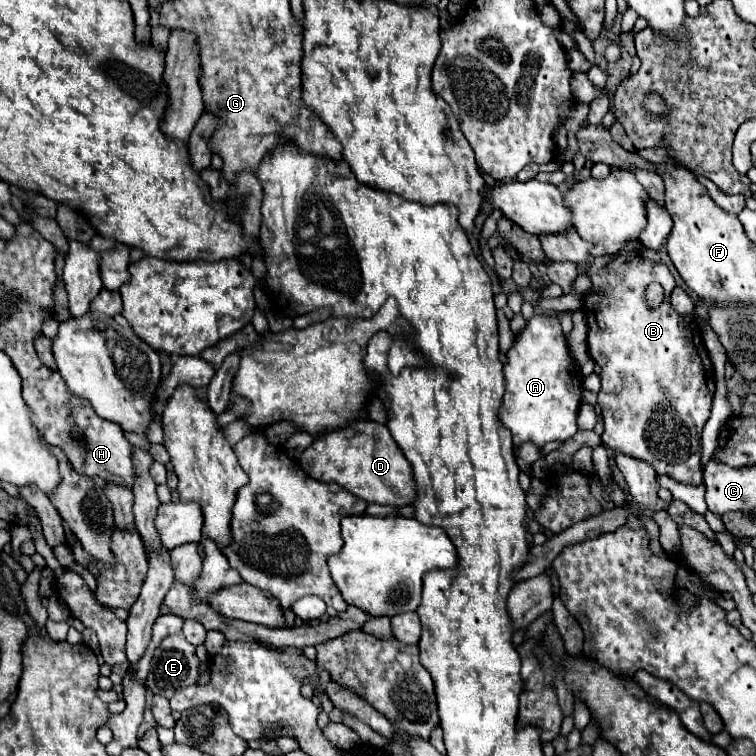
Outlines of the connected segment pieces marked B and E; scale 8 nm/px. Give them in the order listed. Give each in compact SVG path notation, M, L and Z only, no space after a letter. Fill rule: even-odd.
M635 240L615 256L595 258L587 276L593 280L593 292L587 292L583 298L583 314L589 326L589 354L601 366L597 404L605 422L605 432L601 436L603 444L615 452L649 462L657 474L665 474L681 484L703 484L701 432L711 414L715 374L697 320L693 316L679 316L669 304L669 294L675 288L669 268L659 260L657 252ZM651 282L659 282L665 290L665 300L655 310L649 308L643 298L645 288Z
M167 636L155 650L151 670L147 676L147 688L153 694L171 698L175 690L195 684L199 678L199 658L195 646L185 636Z

